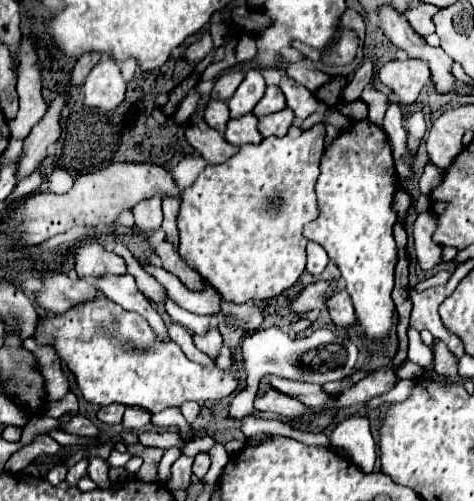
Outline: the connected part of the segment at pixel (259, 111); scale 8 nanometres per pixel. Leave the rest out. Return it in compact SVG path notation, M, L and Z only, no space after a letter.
M267 85L267 91L265 91L263 99L255 105L253 113L257 117L265 117L265 115L275 113L275 111L281 111L285 107L287 107L287 103L285 103L285 95L281 93L281 89L277 85Z

